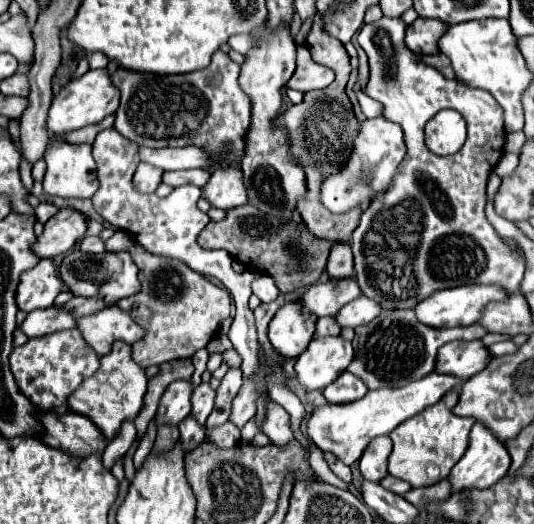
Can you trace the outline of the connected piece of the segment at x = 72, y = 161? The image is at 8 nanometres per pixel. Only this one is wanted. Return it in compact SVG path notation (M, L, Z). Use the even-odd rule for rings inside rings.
M53 139L45 151L45 161L47 161L47 173L43 187L49 195L59 195L59 197L93 197L97 189L97 167L91 157L91 145L87 143L67 143Z

